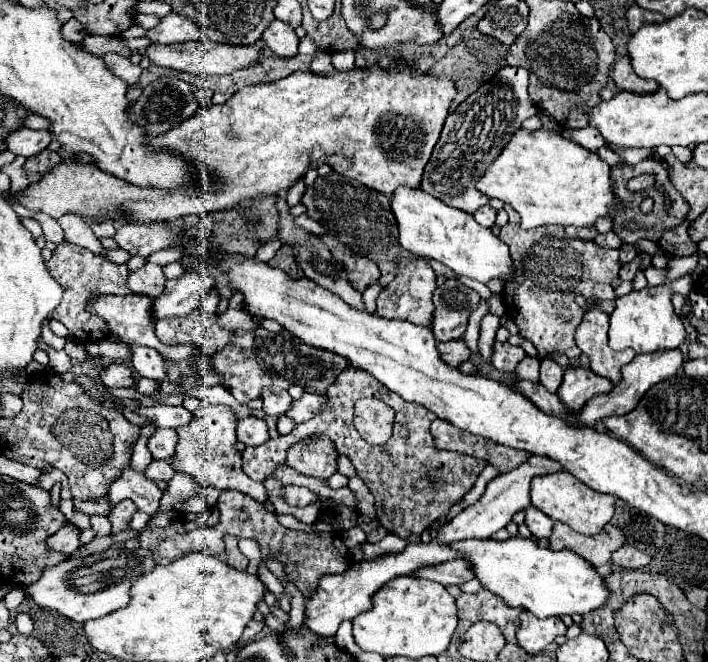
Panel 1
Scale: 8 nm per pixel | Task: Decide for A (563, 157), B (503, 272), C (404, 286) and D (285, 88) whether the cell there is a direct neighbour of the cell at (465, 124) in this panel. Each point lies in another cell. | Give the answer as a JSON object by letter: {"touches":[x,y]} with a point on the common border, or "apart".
{"A":{"touches":[490,167]},"B":{"touches":[444,202]},"C":"apart","D":{"touches":[433,149]}}

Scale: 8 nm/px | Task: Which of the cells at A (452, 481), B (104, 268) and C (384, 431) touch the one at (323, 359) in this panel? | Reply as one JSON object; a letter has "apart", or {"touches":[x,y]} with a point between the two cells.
{"A":{"touches":[335,379]},"B":"apart","C":"apart"}

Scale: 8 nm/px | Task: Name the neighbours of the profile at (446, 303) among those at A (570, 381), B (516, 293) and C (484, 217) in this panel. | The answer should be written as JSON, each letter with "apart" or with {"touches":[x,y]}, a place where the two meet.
{"A":"apart","B":"apart","C":"apart"}

